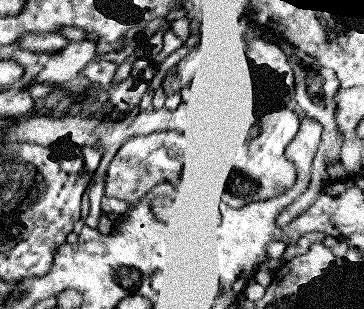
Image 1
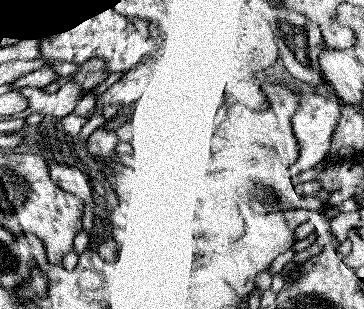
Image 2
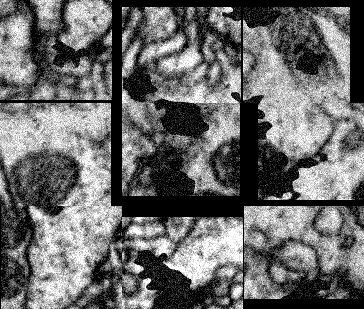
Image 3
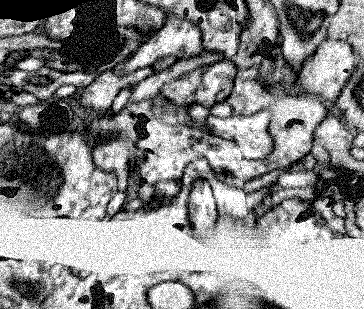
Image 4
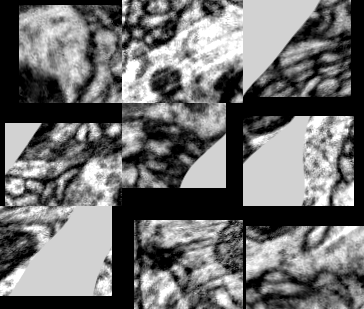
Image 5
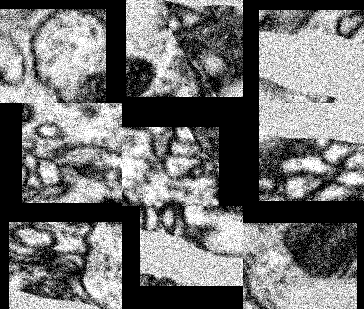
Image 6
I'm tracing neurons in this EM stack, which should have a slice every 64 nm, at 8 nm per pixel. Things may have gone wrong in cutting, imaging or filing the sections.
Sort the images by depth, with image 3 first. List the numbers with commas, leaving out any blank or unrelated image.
3, 6, 5, 1, 2, 4

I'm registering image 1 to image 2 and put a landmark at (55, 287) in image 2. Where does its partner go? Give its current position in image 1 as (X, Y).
(50, 256)

